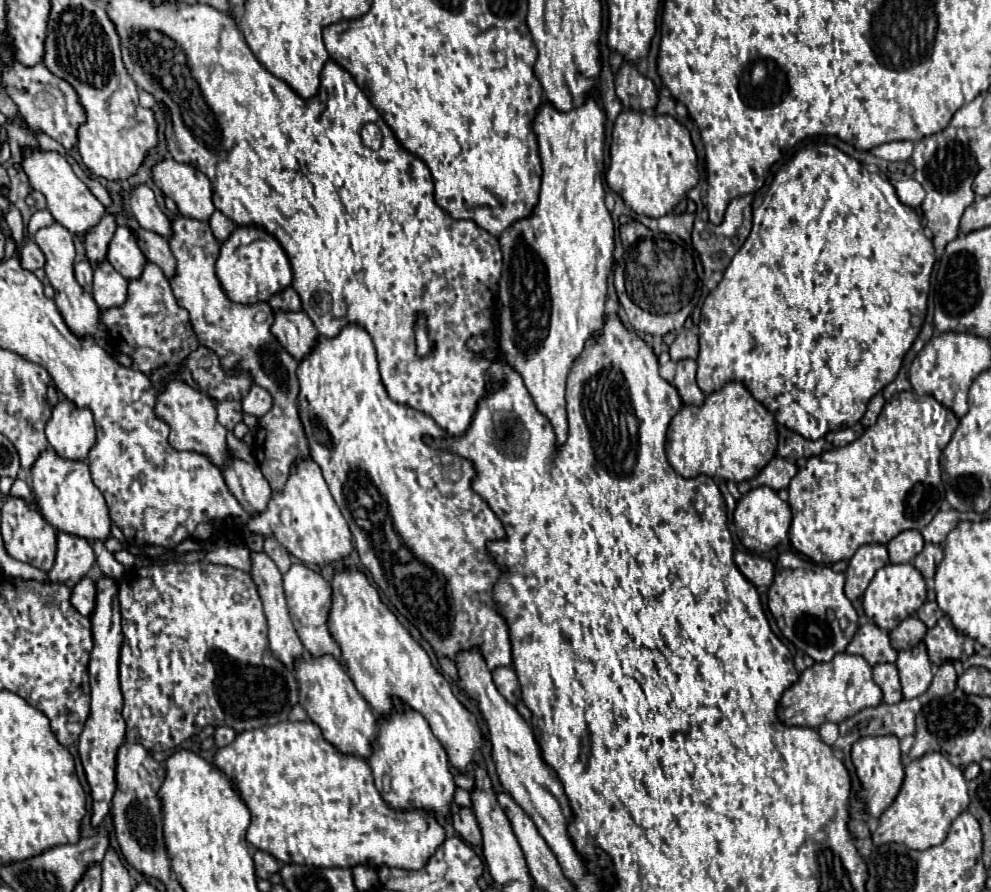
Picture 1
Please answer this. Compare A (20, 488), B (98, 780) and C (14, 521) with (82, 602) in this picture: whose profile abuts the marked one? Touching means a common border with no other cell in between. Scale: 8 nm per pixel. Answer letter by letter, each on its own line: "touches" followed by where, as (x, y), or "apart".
A: apart
B: touches (94, 597)
C: apart

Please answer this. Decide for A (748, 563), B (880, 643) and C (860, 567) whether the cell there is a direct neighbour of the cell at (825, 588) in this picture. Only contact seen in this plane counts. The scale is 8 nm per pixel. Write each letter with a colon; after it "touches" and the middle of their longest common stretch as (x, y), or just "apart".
A: touches (773, 576)
B: touches (852, 637)
C: touches (844, 589)

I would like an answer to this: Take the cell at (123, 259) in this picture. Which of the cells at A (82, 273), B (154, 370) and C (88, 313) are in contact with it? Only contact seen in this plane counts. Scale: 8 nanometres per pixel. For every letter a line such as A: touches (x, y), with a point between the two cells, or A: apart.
A: apart
B: touches (140, 273)
C: apart

